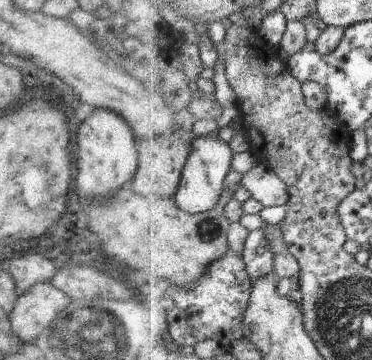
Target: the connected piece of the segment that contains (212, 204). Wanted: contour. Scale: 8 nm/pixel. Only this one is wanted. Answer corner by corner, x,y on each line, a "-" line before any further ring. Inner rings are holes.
211,135
195,138
194,142
179,192
174,199
184,211
202,214
217,208
226,187
226,180
233,170
235,153
226,140

